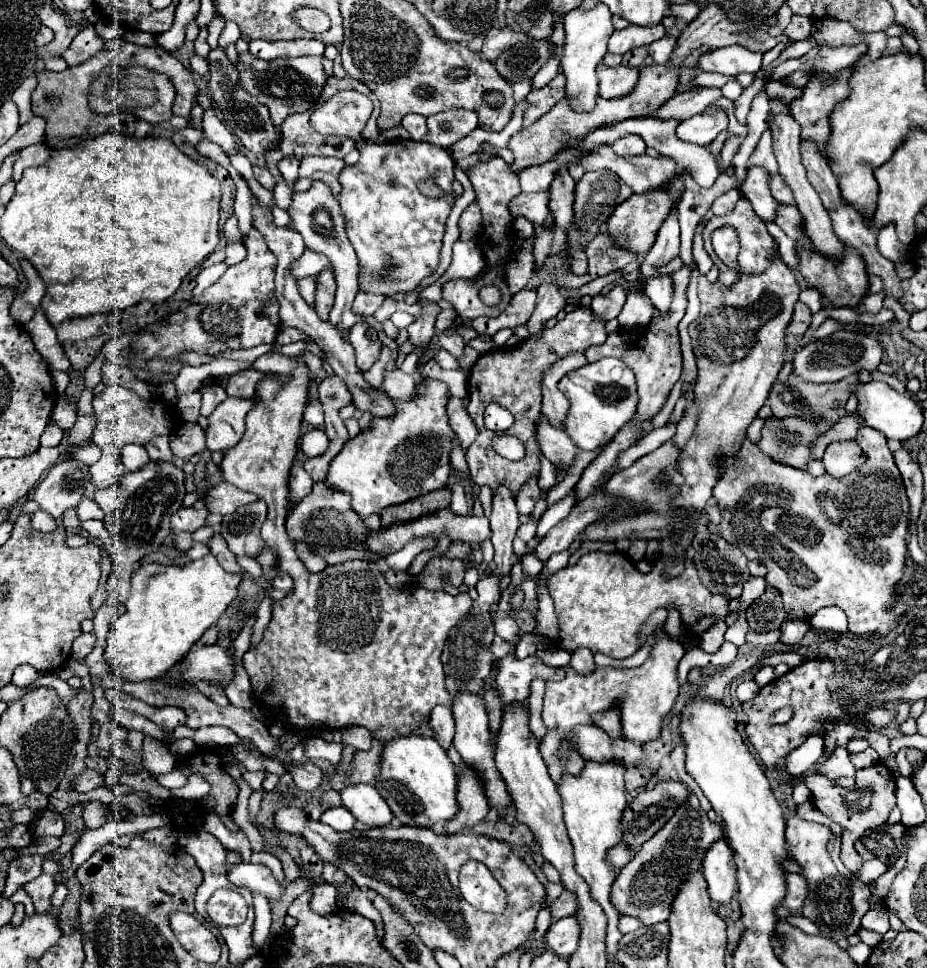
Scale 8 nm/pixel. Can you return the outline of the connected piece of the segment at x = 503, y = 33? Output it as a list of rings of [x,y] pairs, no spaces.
[[[505,26],[503,30],[501,28],[491,28],[487,34],[485,34],[485,40],[483,40],[483,56],[487,60],[495,60],[503,50],[507,50],[509,46],[517,44],[517,42],[523,42],[525,40],[525,34],[523,32],[513,32],[509,26]]]

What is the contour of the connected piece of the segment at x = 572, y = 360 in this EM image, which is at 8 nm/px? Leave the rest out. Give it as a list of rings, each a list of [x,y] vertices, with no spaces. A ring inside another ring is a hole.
[[[571,354],[559,362],[555,362],[543,378],[543,406],[541,406],[541,414],[549,420],[549,424],[553,424],[555,428],[563,428],[565,426],[565,412],[569,410],[569,402],[565,398],[565,394],[557,388],[559,380],[563,376],[567,376],[569,372],[581,368],[587,364],[585,354]]]

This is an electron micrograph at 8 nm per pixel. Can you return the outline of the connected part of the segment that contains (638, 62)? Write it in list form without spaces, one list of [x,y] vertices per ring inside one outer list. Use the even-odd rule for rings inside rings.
[[[641,46],[641,48],[635,48],[635,50],[629,50],[623,54],[623,64],[627,66],[635,66],[635,68],[641,68],[645,64],[645,58],[649,56],[649,46]]]

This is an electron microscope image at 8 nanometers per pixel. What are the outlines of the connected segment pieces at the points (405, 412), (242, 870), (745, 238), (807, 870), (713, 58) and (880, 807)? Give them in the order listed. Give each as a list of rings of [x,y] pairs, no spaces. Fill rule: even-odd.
[[[431,378],[419,382],[411,402],[395,400],[397,414],[393,418],[373,420],[371,430],[345,442],[343,450],[331,462],[325,484],[337,492],[349,494],[353,498],[351,508],[363,520],[371,514],[379,514],[387,506],[447,486],[451,476],[449,452],[453,440],[453,430],[449,428],[445,412],[447,396],[449,390],[445,384]]]
[[[245,862],[233,864],[229,868],[227,878],[231,884],[245,886],[253,894],[265,896],[269,902],[277,902],[285,894],[285,886],[281,886],[275,880],[273,872],[263,864],[251,864],[251,862],[249,864],[245,864]]]
[[[741,198],[739,202],[737,202],[737,206],[735,206],[735,210],[731,210],[729,214],[725,214],[725,216],[713,216],[713,218],[709,218],[707,220],[707,224],[705,224],[705,228],[703,228],[703,242],[705,242],[705,252],[711,256],[711,260],[715,262],[715,266],[719,268],[719,284],[723,286],[723,288],[731,288],[737,280],[737,276],[743,276],[743,274],[761,274],[763,272],[763,268],[769,268],[769,264],[773,264],[773,260],[777,258],[777,242],[775,242],[775,238],[767,232],[767,226],[765,226],[765,222],[759,218],[759,216],[755,216],[755,212],[753,212],[753,208],[751,208],[751,202],[747,200],[747,198]],[[721,224],[731,224],[733,228],[737,228],[737,232],[739,232],[739,240],[741,240],[741,250],[739,250],[739,266],[741,266],[741,272],[739,270],[733,270],[733,268],[727,268],[719,258],[717,258],[717,254],[713,252],[713,248],[711,248],[711,232],[715,230],[715,228],[719,228]]]
[[[795,812],[787,816],[787,832],[785,838],[791,846],[791,858],[803,866],[803,876],[809,882],[809,896],[803,906],[803,916],[811,918],[819,924],[821,934],[825,934],[831,940],[843,940],[851,934],[855,934],[861,928],[861,916],[869,910],[869,886],[855,886],[847,878],[841,878],[835,864],[829,858],[827,842],[831,836],[831,828],[825,824],[809,822],[799,818]]]
[[[725,46],[701,54],[697,66],[705,72],[719,72],[727,76],[735,76],[741,72],[755,74],[761,68],[761,58],[763,54],[751,52],[743,46]]]
[[[873,764],[869,768],[857,770],[857,780],[855,780],[853,788],[841,788],[831,778],[825,778],[825,776],[813,774],[813,772],[801,776],[801,782],[805,782],[805,786],[811,790],[813,804],[823,814],[827,814],[835,824],[839,824],[843,828],[841,862],[845,864],[847,870],[857,874],[863,866],[863,858],[857,854],[855,842],[861,840],[861,836],[865,832],[869,832],[871,828],[883,826],[887,822],[891,810],[895,808],[895,778],[893,778],[893,774],[883,764]]]

